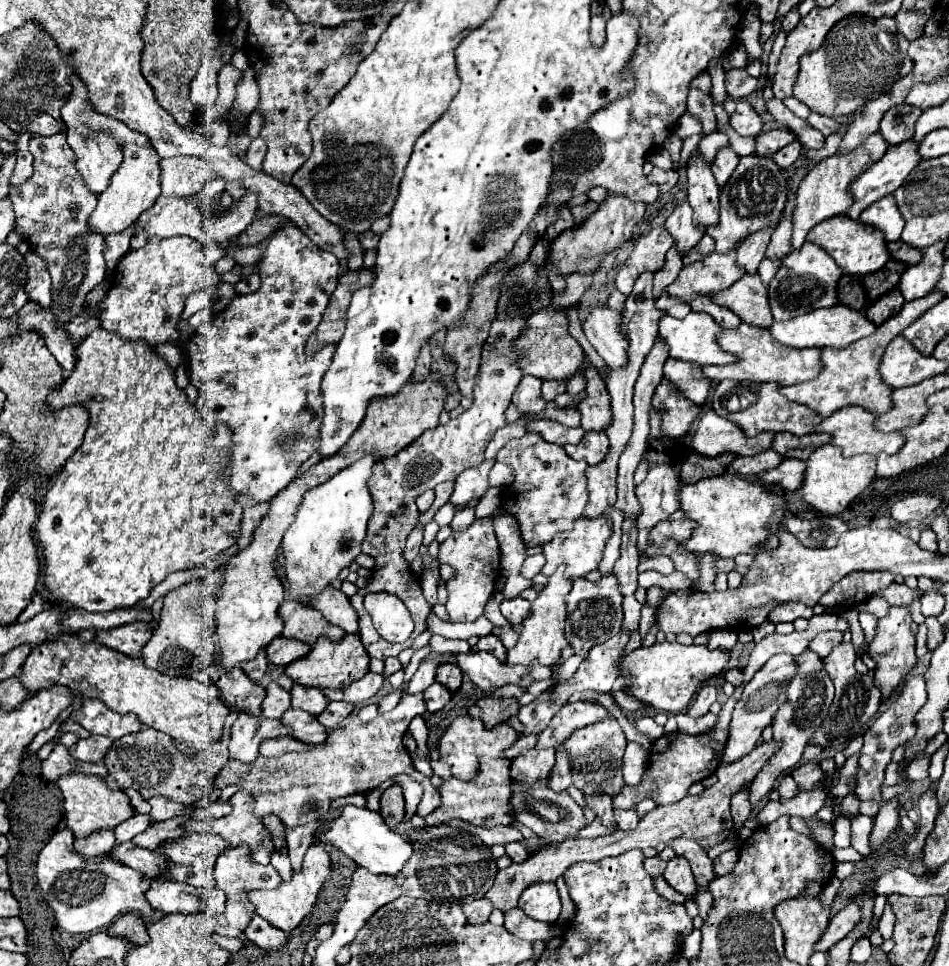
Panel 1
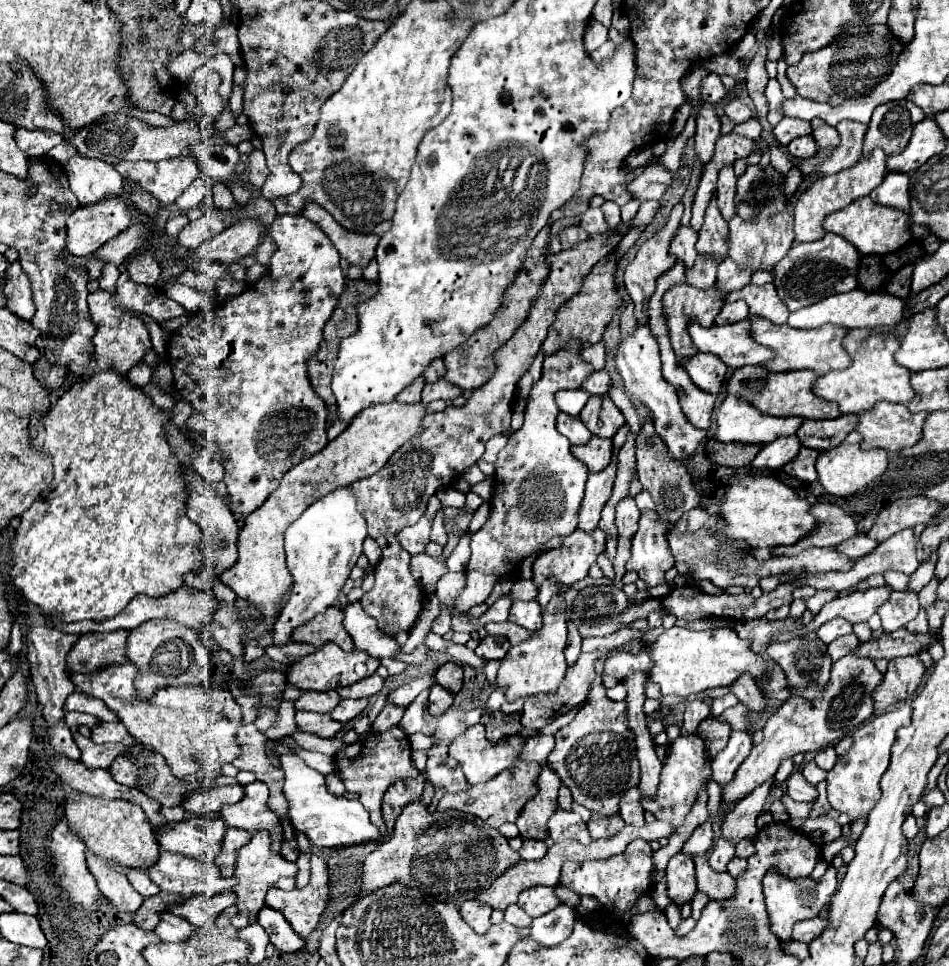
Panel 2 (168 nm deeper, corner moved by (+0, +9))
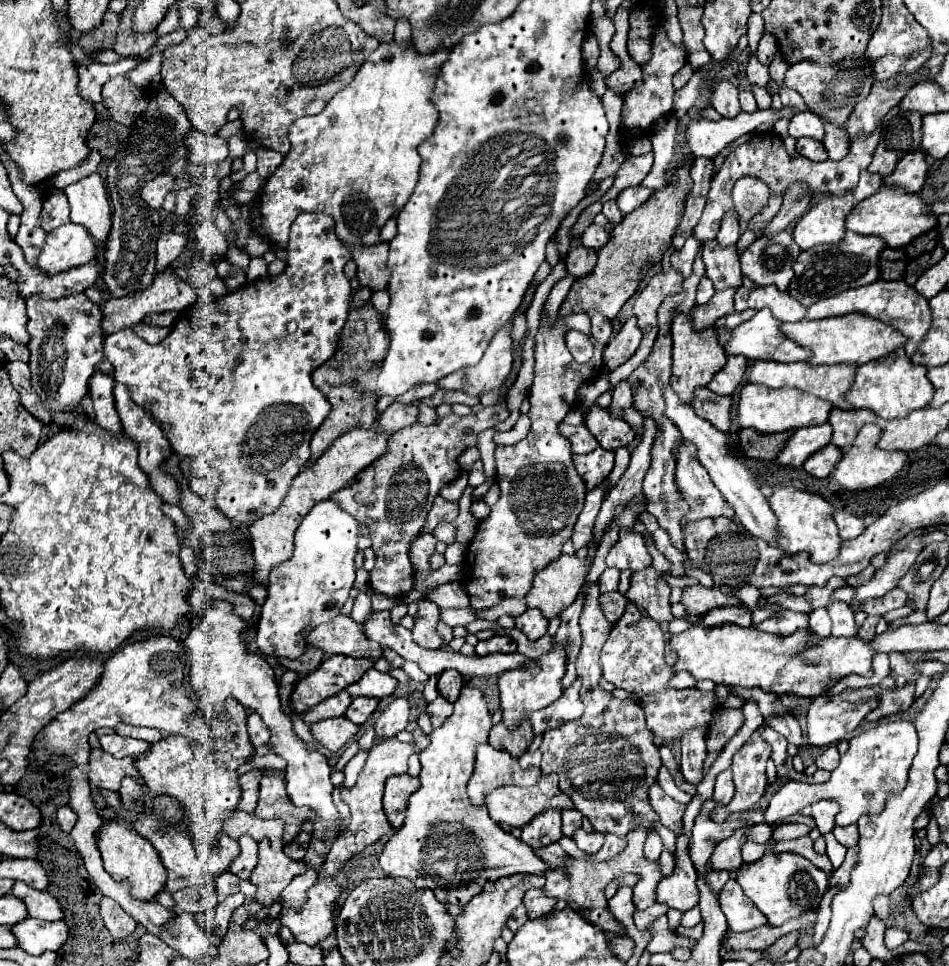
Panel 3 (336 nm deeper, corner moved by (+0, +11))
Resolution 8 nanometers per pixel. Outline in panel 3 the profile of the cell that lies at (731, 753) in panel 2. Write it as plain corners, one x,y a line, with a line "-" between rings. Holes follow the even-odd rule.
721,772
717,776
717,782
715,782
713,800
717,804
729,804
733,794
735,794
735,788
733,788
733,780
731,780
731,772

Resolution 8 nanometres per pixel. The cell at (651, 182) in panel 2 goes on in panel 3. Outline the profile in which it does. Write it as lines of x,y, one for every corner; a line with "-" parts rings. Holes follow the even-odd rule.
633,186
633,188
627,188
623,190
619,196
617,196
617,206
623,214
629,214
633,212
635,208
639,208
649,196
651,196
653,190
649,188
643,188
643,186

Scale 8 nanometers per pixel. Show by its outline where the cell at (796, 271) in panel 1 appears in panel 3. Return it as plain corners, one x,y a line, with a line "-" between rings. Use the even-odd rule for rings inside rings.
847,232
841,244
837,246
815,246
813,250
801,252
797,262
793,264
795,278
789,286
789,294
797,298
803,306
811,306
817,300
831,298
843,290
859,288
879,280
879,256
887,248
885,240
879,236
863,236
855,232

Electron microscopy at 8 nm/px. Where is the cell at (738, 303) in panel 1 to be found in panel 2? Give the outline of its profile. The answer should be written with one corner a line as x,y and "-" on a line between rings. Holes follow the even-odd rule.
747,284
741,290
729,292
727,294
727,302
735,302
735,300
743,300
749,306
751,314
763,316
773,324
785,324
789,310
787,306
777,298
775,286
773,284

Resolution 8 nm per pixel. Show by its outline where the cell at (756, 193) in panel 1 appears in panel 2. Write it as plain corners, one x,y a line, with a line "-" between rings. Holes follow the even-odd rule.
771,164
767,166
747,166
745,174
737,178
737,194
735,194
735,204
747,202
755,208
759,208
759,214
753,220
743,220
739,214
735,214
729,220
729,256
743,266
745,264
745,254
753,252
751,266
753,270
767,268
773,270
773,266
789,252
793,244
793,214
789,210
789,202
785,198
785,174
777,172

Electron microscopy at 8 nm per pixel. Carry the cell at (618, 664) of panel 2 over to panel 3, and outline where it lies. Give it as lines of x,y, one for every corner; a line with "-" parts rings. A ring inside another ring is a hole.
629,604
623,618
613,626
601,652
603,678
615,684
615,688
623,688
639,698
639,704
647,716
647,728
657,736
667,740
681,740
681,736
693,728
707,730
713,712
719,708
715,692
701,692
697,688
671,688
669,678
673,676
673,670
665,664
663,658
663,634
661,630
633,630
639,620
641,612
637,606

